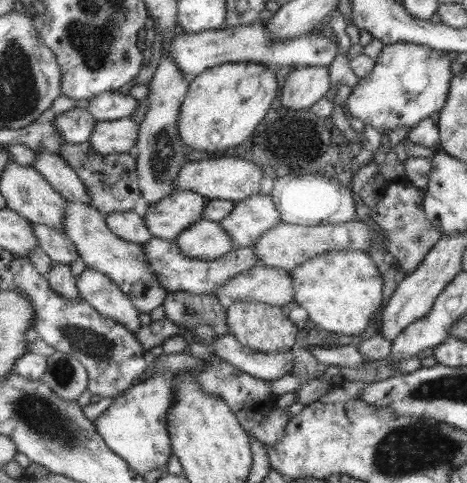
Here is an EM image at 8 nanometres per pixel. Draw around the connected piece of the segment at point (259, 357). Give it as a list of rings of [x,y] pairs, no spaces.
[[[231,333],[211,341],[210,349],[215,356],[260,380],[275,380],[291,373],[295,361],[293,347],[279,353],[257,352],[241,345]]]

